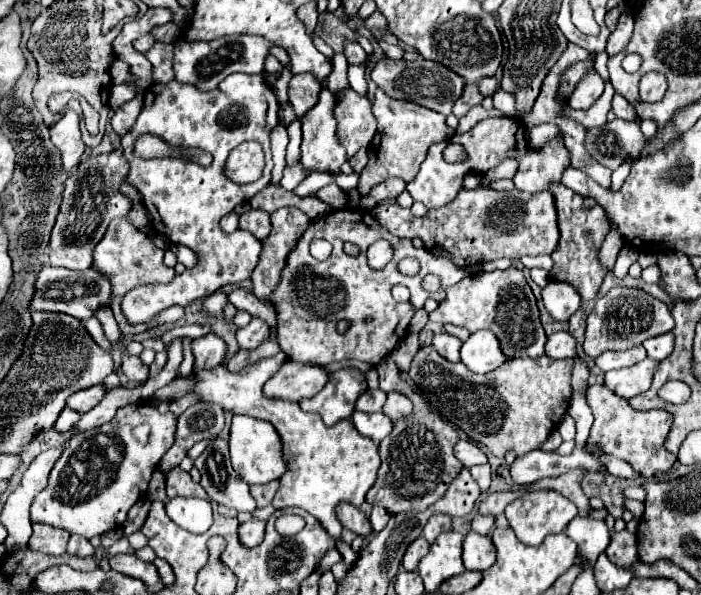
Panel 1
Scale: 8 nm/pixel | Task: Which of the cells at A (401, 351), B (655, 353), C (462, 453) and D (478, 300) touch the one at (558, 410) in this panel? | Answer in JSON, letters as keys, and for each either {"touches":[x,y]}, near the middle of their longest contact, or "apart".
{"A":{"touches":[412,359]},"B":"apart","C":{"touches":[479,446]},"D":{"touches":[526,357]}}

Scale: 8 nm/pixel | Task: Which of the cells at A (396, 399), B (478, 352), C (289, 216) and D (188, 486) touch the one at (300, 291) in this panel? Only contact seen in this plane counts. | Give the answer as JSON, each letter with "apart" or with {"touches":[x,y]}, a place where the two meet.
{"A":"apart","B":"apart","C":{"touches":[286,258]},"D":"apart"}

